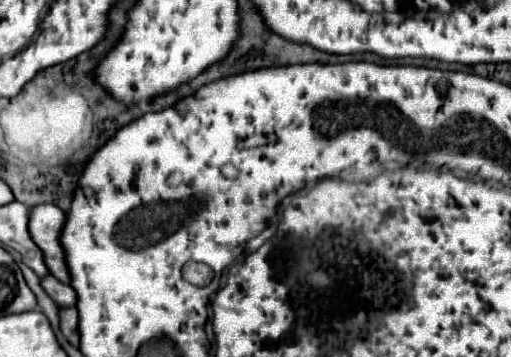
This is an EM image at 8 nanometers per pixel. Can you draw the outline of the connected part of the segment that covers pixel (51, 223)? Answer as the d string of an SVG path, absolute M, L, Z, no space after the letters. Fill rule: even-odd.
M41 204L29 210L29 234L35 240L35 244L43 250L43 260L49 272L63 284L69 284L65 254L59 244L63 224L65 212L53 204Z

